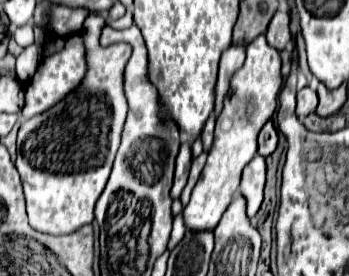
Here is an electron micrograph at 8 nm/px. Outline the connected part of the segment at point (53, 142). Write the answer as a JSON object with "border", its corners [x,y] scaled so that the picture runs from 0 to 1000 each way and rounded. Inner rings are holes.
{"border":[[[258,58],[241,80],[241,152],[252,167],[252,268],[229,312],[229,326],[206,333],[195,355],[166,370],[155,391],[132,399],[115,420],[97,420],[74,442],[63,442],[52,478],[52,572],[46,609],[63,638],[69,667],[69,710],[74,710],[74,761],[86,790],[86,819],[126,848],[206,848],[241,812],[269,804],[269,746],[304,674],[304,652],[321,616],[327,558],[344,522],[344,478],[350,449],[361,435],[361,355],[350,326],[350,261],[372,210],[378,174],[367,159],[327,159],[309,174],[292,174],[281,159],[287,116],[298,101],[292,58]]]}

